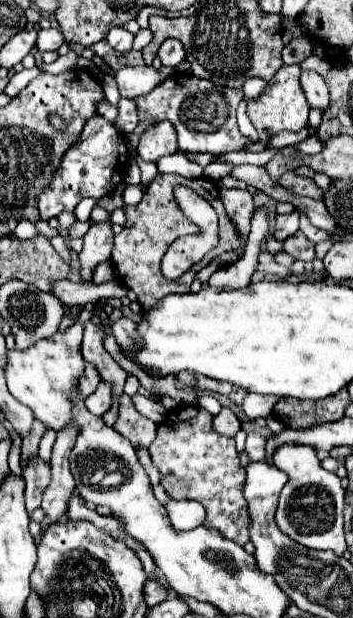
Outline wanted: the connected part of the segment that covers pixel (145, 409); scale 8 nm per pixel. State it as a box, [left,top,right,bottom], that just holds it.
[132,394,166,424]

